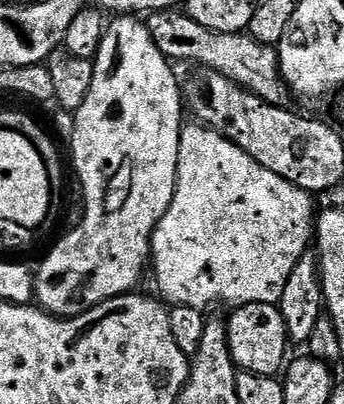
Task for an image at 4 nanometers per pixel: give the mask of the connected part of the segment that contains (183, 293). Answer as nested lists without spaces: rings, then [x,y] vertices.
[[[205,124],[183,125],[180,136],[180,152],[178,153],[178,171],[176,172],[176,188],[172,196],[172,204],[168,204],[168,212],[159,220],[158,227],[150,238],[150,253],[152,255],[152,274],[158,281],[157,293],[170,306],[191,306],[197,310],[205,311],[209,302],[223,302],[229,308],[237,308],[244,304],[276,304],[280,296],[284,296],[284,284],[288,284],[288,276],[292,276],[292,268],[308,252],[309,244],[312,242],[312,219],[315,217],[315,199],[310,191],[301,190],[296,184],[284,180],[284,176],[276,176],[276,172],[268,172],[264,164],[256,164],[248,152],[244,152],[236,144],[232,144],[224,136],[210,129]]]

